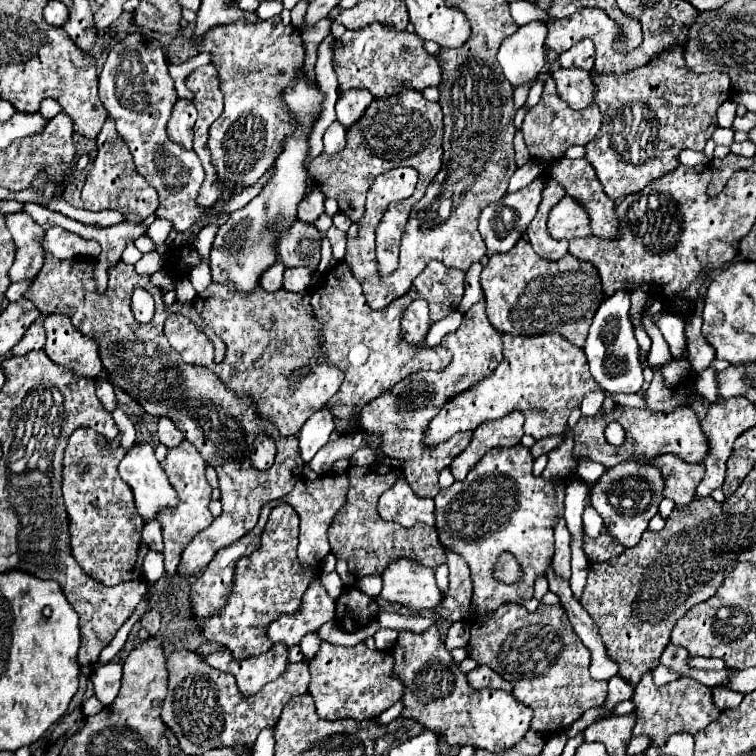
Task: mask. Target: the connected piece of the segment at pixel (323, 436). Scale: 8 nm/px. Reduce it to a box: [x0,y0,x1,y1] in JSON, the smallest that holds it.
[298,411,334,461]

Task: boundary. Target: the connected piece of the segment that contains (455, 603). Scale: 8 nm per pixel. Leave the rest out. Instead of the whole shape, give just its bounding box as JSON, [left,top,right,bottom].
[438,551,472,621]

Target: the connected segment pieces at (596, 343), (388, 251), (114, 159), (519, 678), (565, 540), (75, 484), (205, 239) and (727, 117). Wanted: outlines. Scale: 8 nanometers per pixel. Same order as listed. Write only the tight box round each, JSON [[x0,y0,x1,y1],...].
[[582,293,644,393],[376,195,414,277],[82,117,158,223],[466,605,608,735],[552,521,570,579],[62,427,148,585],[194,215,228,257],[718,101,736,127]]

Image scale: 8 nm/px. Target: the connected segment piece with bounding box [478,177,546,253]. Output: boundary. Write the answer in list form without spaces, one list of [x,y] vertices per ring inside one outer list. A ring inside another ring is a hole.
[[[536,177],[530,185],[522,187],[520,191],[516,193],[510,193],[510,195],[504,195],[500,201],[496,203],[490,203],[482,215],[480,215],[480,235],[482,239],[486,241],[486,247],[492,251],[492,253],[506,253],[510,251],[514,245],[516,245],[516,239],[522,237],[522,233],[528,229],[530,221],[536,217],[536,211],[538,211],[538,205],[542,201],[542,189],[546,187],[546,183],[542,181],[542,177]]]

